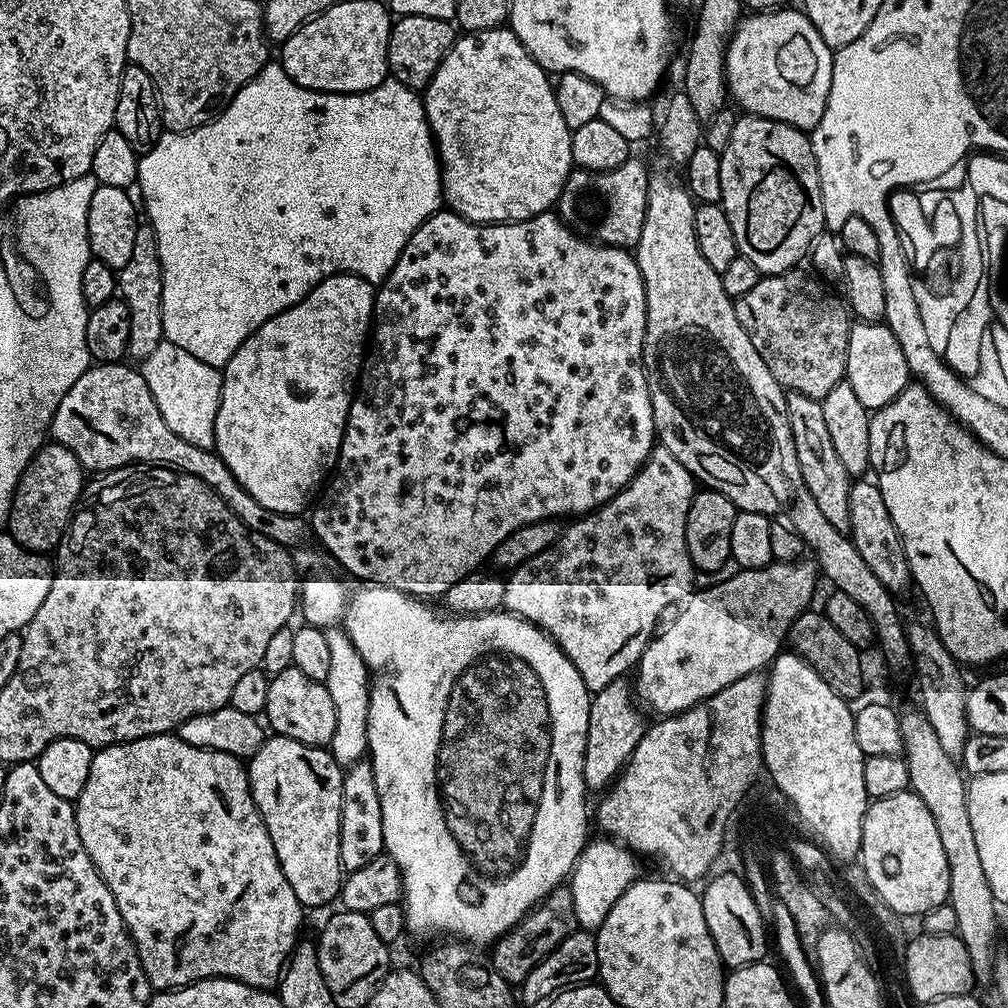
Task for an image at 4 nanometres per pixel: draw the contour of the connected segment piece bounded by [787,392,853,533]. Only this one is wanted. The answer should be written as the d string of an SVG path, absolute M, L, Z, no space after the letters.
M788 392L787 397L790 430L794 438L794 450L798 454L798 466L802 470L802 482L806 490L810 490L810 498L818 502L818 510L822 510L823 517L839 532L847 533L851 529L850 490L853 477L848 475L834 450L834 441L826 427L826 417L822 415L820 401L801 392Z

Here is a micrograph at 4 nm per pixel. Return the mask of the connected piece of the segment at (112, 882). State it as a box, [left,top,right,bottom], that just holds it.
[74,734,306,990]

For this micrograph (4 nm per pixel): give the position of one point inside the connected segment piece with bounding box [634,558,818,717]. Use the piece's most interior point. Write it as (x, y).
(735, 629)

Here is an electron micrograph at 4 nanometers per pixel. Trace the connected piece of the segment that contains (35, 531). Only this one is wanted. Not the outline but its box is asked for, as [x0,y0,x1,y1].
[7,443,85,553]

